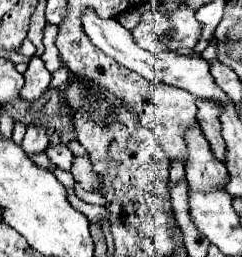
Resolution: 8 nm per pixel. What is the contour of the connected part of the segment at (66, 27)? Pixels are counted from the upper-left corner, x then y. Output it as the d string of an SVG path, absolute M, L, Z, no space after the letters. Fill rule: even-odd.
M63 21L59 25L59 35L55 41L59 49L59 57L63 65L73 73L91 79L99 87L107 89L111 95L119 97L131 113L139 117L139 123L147 129L151 129L161 139L161 149L169 157L169 161L179 159L181 163L187 161L187 145L185 145L185 129L191 129L191 125L197 125L197 107L195 97L187 93L185 89L173 87L173 89L157 89L153 81L147 81L145 77L121 67L119 63L111 61L101 52L86 36L81 27L81 21Z

